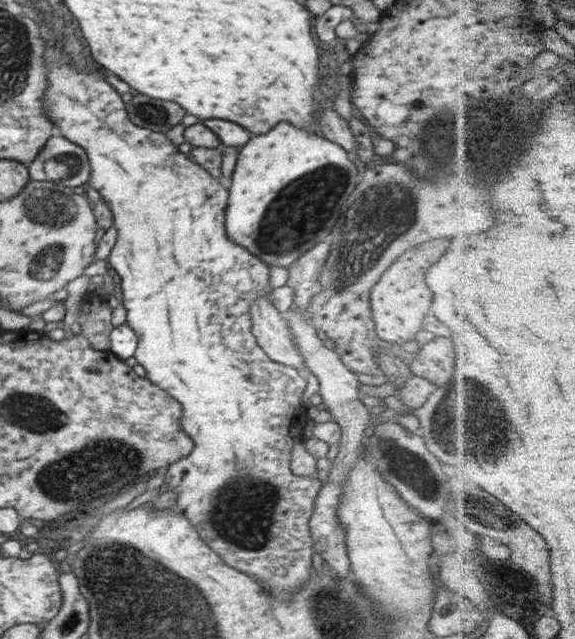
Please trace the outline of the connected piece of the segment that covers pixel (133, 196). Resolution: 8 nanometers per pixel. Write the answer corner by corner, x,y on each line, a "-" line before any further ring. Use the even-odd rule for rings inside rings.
39,22
39,24
41,24
42,40
46,43
44,65
46,65
47,87
43,108
46,108
46,115
56,125
57,134
75,142
79,147
83,147
90,165
89,185
99,191
100,197
105,199
110,207
114,219
113,227
117,230
117,238
107,260
109,267
112,267
121,277
123,293
121,305
126,309
126,324
138,337
134,357
137,359
137,364
145,368
145,372
147,372
145,378
173,396
182,405
180,424
184,432
194,441
192,452
186,458
168,465
164,481
168,483
168,490
177,494
176,505
172,509
175,513
186,517
194,525
199,537
203,541
207,541
207,545
211,549
215,549
223,557
223,561
227,561
227,565
255,577
263,587
275,591
279,597
289,597
289,593
293,593
299,585
303,585
309,579
309,573
313,569
311,557
313,557
316,548
309,522
321,482
315,477
295,475
290,468
290,457
295,441
293,441
293,433
289,433
289,427
293,423
295,413
301,409
301,395
306,389
305,376
295,368
289,368
287,365
276,364
275,361
272,361
259,347
256,337
250,331
251,318
250,313
248,313
250,305
259,296
269,295
272,291
269,285
269,265
255,257
255,254
249,253
243,246
237,245
235,242
231,243
232,239
226,234
224,223
228,187
199,164
187,159
178,150
178,146
173,144
165,134
149,131
149,128
145,129
135,125
130,120
126,103
121,100
119,93
99,73
87,73
87,71
81,71
81,68
72,64
62,50
60,37
43,23

